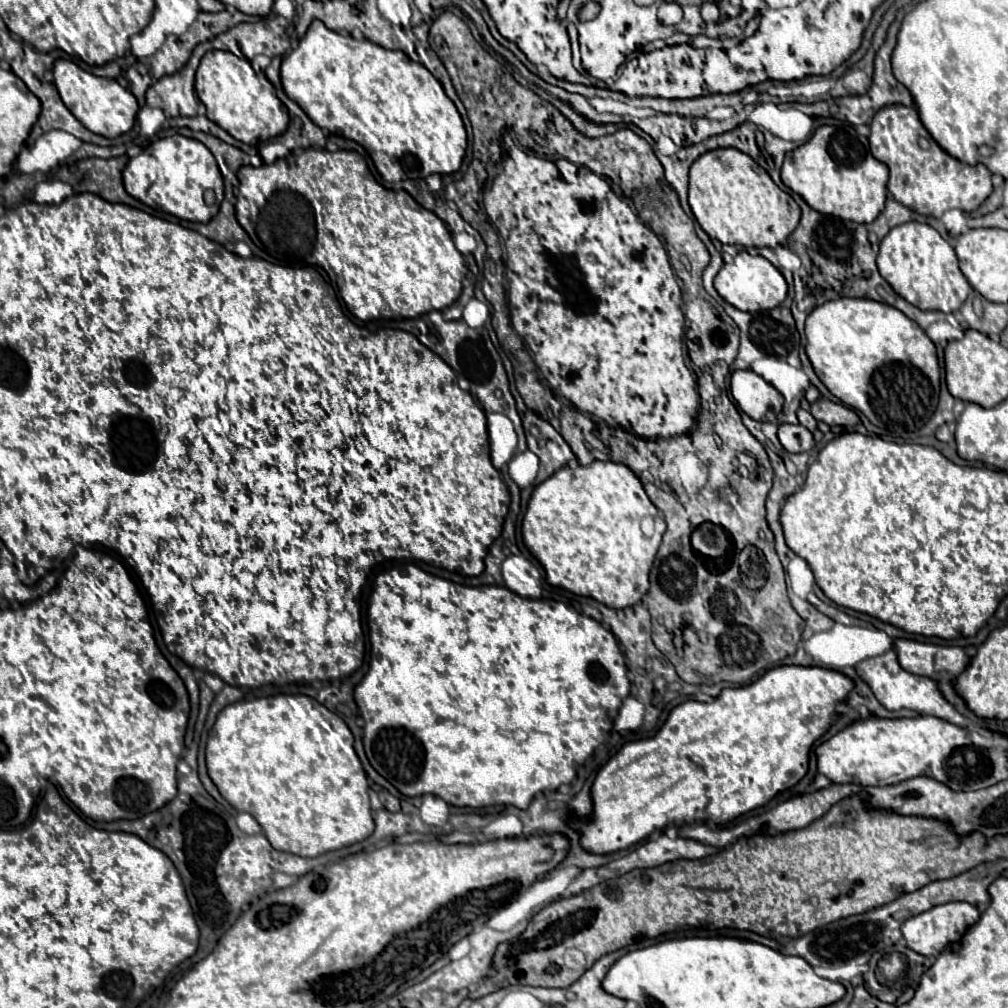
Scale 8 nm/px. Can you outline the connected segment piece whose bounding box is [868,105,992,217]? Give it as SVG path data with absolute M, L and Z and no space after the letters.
M882 107L882 111L878 111L872 119L868 137L870 151L878 161L888 165L888 191L896 197L896 201L916 213L932 217L942 217L948 209L960 209L968 213L978 209L980 203L992 193L992 173L982 163L966 165L954 159L934 139L930 139L930 149L920 149L918 135L928 137L928 131L924 129L914 107Z

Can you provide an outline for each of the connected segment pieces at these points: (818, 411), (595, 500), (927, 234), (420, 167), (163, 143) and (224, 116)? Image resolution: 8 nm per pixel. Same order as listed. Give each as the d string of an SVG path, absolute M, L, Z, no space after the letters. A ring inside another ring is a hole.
M820 397L816 403L812 403L810 413L814 415L816 421L824 421L830 427L832 425L844 425L844 427L852 429L860 421L858 415L850 407L846 407L842 403L834 403L834 401L824 399L824 397Z
M592 461L586 467L578 465L576 469L558 469L534 489L522 521L524 545L544 567L546 581L550 585L592 597L612 609L626 609L642 601L650 587L648 573L664 531L666 523L656 517L656 507L648 499L640 479L626 465L612 461ZM644 517L654 517L654 533L650 537L640 529Z
M908 221L892 227L888 235L880 241L876 265L880 269L880 275L890 283L890 287L922 311L958 311L972 289L958 267L954 247L944 241L934 227L926 223Z
M314 19L298 47L282 59L280 77L284 93L298 103L318 127L362 145L386 181L454 173L462 165L466 153L466 129L458 109L444 93L438 79L424 65L412 61L404 51L390 51L368 39L358 41L350 35L334 33L322 21Z
M172 135L150 143L140 155L128 161L122 171L122 179L126 191L138 201L156 211L164 211L178 219L194 223L208 223L216 215L218 205L224 199L224 181L214 155L210 155L210 149L206 145L184 135ZM206 189L212 189L216 193L216 205L212 207L208 207L202 199Z
M208 51L196 69L194 87L196 95L206 105L206 117L242 143L258 145L260 141L280 137L288 127L286 107L282 107L282 101L276 97L265 74L255 72L250 61L230 51Z

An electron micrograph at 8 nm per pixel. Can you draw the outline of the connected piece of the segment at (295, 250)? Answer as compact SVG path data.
M304 149L300 155L290 153L288 157L278 159L274 163L270 163L270 165L240 167L238 181L240 181L240 187L238 187L240 195L238 195L238 201L236 201L236 219L244 227L244 231L250 235L252 243L268 253L270 263L286 265L286 267L304 267L304 265L322 267L328 274L331 283L338 287L338 293L346 301L348 311L354 317L358 317L360 321L370 321L370 319L414 319L414 317L426 315L430 311L440 311L440 309L452 305L458 299L458 295L462 291L462 279L468 273L468 267L466 267L466 261L464 261L462 253L454 247L452 235L448 233L444 221L440 221L432 211L424 209L420 203L416 203L410 193L406 193L404 190L396 191L382 187L374 179L374 175L370 173L366 159L362 155L358 155L356 151L338 149L338 151L330 153L330 151L320 151L320 149Z

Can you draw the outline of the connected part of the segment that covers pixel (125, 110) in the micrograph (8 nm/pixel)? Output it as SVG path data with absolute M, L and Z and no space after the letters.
M58 59L54 63L52 75L54 75L54 85L60 93L60 99L64 101L68 111L92 133L102 135L102 137L118 137L130 131L130 127L134 125L138 103L134 95L128 89L124 89L116 79L96 77L66 59Z

